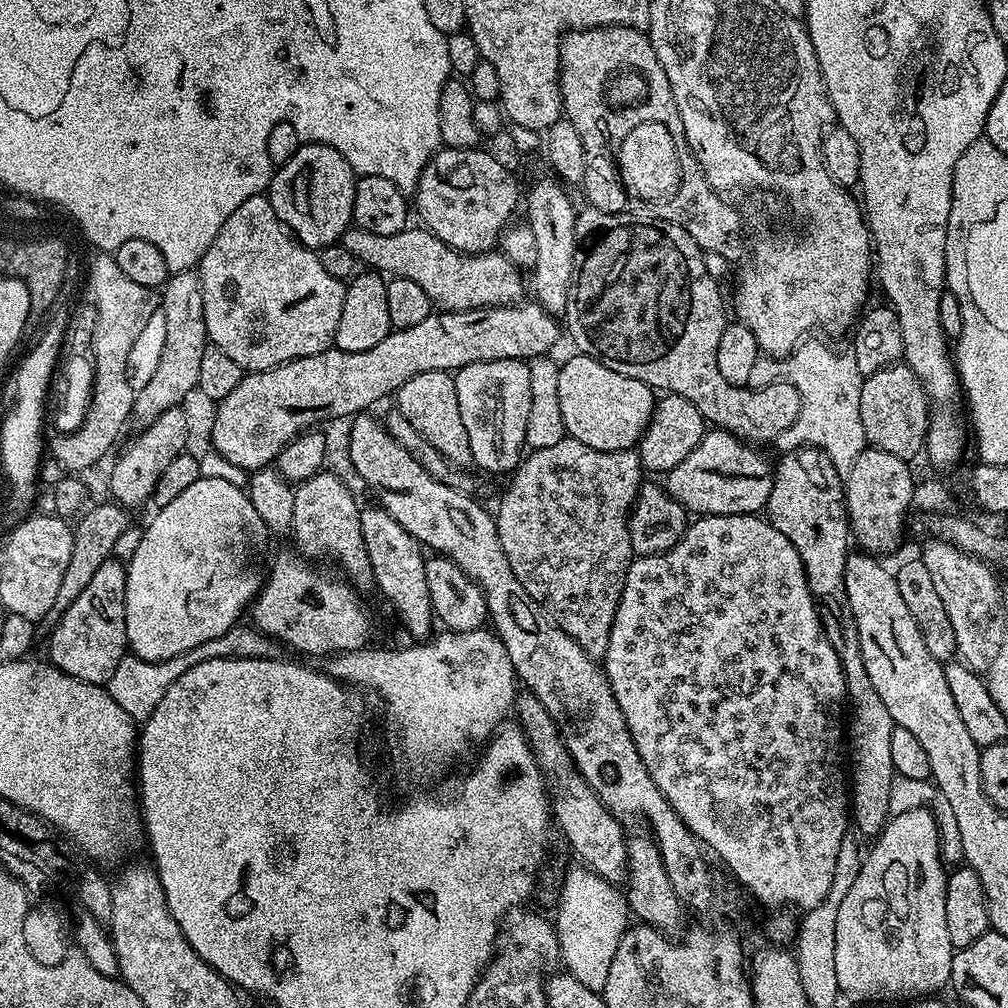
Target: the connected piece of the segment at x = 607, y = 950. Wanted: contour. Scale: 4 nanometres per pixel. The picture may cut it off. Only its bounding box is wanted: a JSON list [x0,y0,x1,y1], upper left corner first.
[556,875,630,993]

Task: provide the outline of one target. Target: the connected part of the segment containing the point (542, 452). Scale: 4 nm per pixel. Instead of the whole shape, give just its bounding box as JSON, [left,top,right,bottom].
[497,438,642,657]

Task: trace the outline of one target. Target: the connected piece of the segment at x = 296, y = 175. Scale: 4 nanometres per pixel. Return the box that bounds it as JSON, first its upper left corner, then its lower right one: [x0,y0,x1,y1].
[266,142,357,250]

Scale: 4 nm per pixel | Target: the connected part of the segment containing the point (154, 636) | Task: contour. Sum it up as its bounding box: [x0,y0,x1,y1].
[124,476,266,662]

